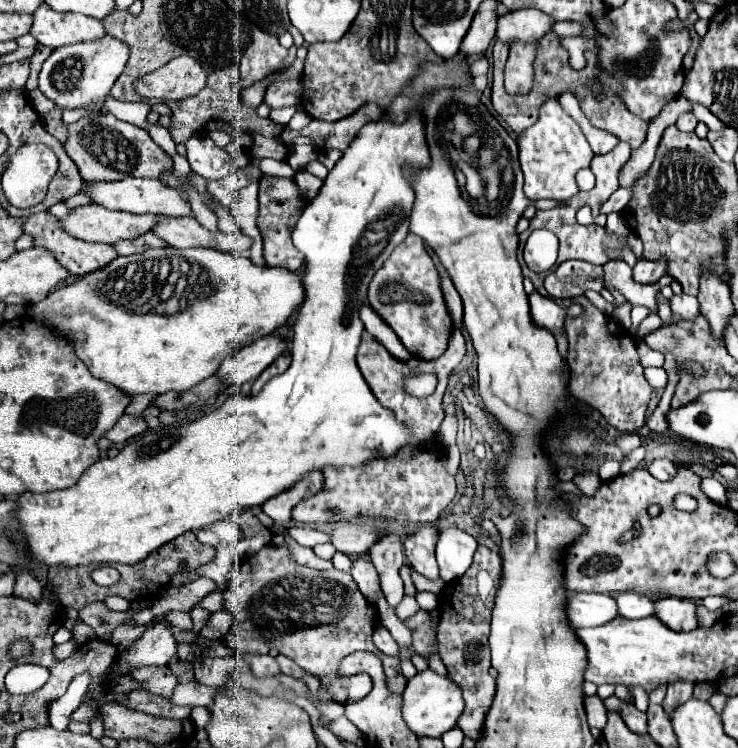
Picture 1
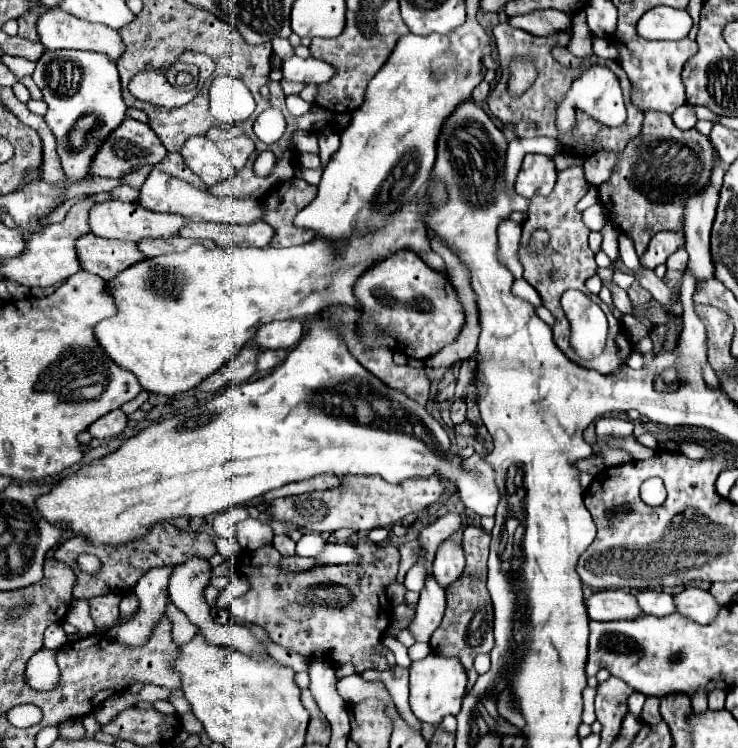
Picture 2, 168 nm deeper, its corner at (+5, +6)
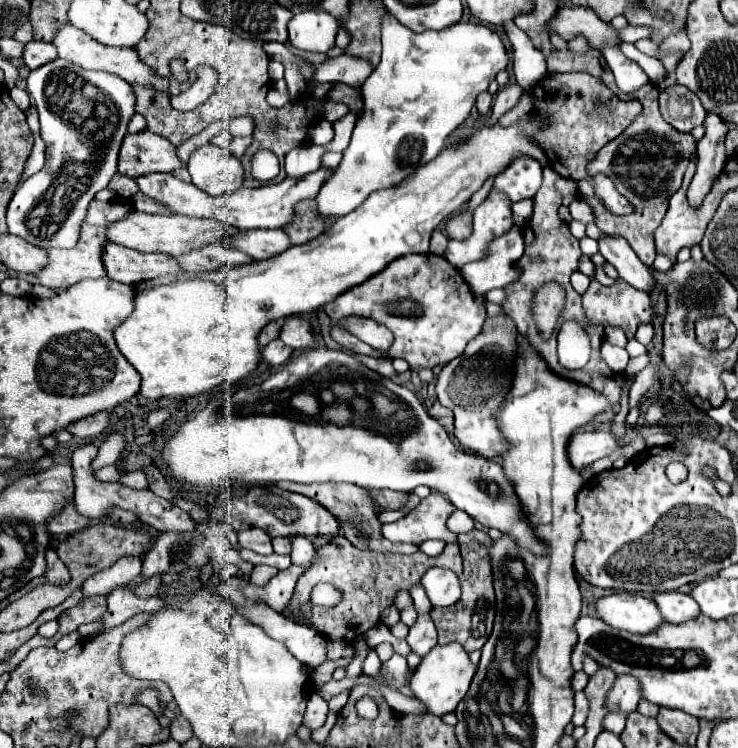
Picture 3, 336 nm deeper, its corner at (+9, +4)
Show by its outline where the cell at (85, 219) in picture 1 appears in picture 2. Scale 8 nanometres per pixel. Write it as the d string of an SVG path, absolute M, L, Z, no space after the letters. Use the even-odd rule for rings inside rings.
M110 200L110 202L100 202L90 210L90 228L92 234L102 236L102 238L114 238L114 240L132 240L140 242L144 238L172 238L178 236L180 228L190 224L190 218L184 218L180 214L156 214L152 210L144 210L142 206L120 202L120 200Z

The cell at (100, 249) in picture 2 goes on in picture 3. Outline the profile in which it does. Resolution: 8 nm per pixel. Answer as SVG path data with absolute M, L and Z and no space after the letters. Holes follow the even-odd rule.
M108 242L102 250L102 260L108 278L122 284L136 284L140 280L182 272L172 256L166 254L144 254L120 244Z

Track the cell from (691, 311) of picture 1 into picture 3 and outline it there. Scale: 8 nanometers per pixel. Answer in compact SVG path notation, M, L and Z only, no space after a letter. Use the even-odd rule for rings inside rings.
M604 236L602 240L598 240L600 244L600 254L606 258L606 262L610 262L616 270L618 276L628 282L630 286L634 286L636 290L642 292L652 292L652 288L656 286L656 280L650 272L650 266L646 266L636 252L630 248L630 244L620 238L620 236Z

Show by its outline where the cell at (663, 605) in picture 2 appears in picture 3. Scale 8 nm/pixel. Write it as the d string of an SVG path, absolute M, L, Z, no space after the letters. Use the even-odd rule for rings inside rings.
M656 592L654 602L664 618L664 622L684 622L700 614L698 604L682 592Z

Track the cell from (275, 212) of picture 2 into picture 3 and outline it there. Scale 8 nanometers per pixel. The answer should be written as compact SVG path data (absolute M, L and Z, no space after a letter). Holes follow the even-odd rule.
M300 200L294 206L294 218L284 228L284 232L288 234L292 244L304 244L304 242L320 236L320 232L324 232L324 226L326 226L324 220L320 220L320 216L316 216L316 202Z

